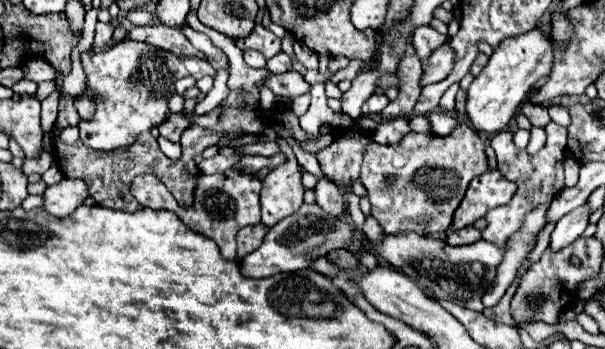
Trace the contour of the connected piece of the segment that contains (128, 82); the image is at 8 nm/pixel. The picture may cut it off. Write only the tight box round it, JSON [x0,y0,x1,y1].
[80,40,216,150]

